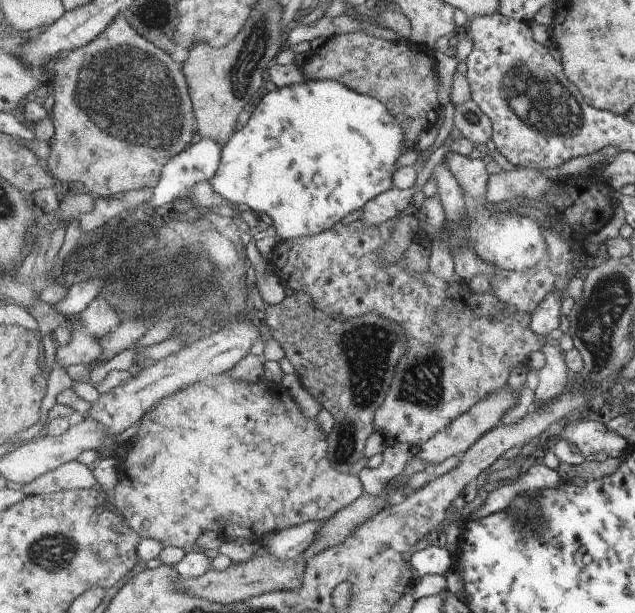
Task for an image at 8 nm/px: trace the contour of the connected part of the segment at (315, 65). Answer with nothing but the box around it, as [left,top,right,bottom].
[305,31,439,148]

